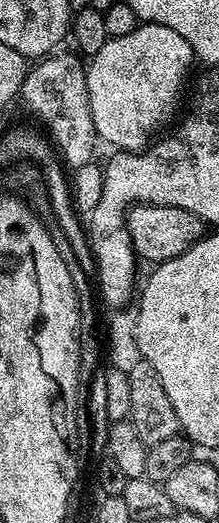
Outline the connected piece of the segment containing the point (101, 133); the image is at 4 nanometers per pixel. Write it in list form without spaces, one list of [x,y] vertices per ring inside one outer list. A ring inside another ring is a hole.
[[[142,22],[131,33],[124,37],[115,37],[99,49],[87,63],[87,93],[91,101],[91,117],[95,121],[97,138],[102,144],[110,143],[117,151],[144,151],[154,138],[153,130],[164,121],[165,115],[173,111],[172,99],[181,95],[181,86],[195,64],[193,47],[175,29],[167,29],[167,25]]]

